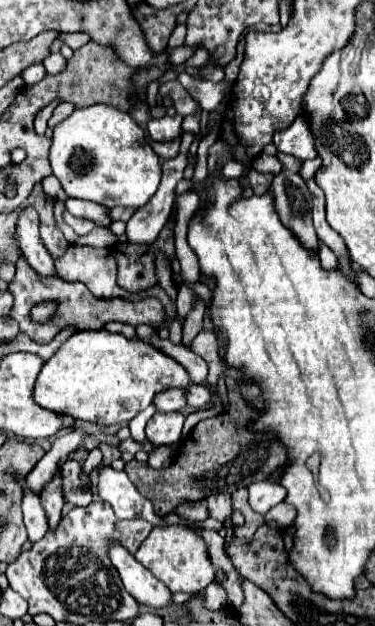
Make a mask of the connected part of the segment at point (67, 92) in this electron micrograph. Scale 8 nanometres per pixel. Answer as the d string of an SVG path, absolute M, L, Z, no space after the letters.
M89 41L87 45L83 45L81 49L77 49L73 53L73 57L67 61L67 69L59 75L45 75L43 81L35 83L35 85L25 85L19 93L25 93L25 127L29 125L31 129L31 121L35 119L37 111L47 105L53 99L63 99L63 101L71 101L77 107L89 107L95 103L105 103L111 105L119 111L127 111L129 109L129 97L131 103L139 97L139 93L131 87L129 79L137 69L125 67L115 53L109 47L101 47L93 41Z

